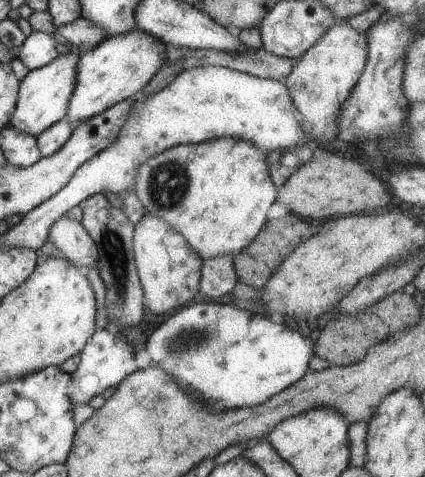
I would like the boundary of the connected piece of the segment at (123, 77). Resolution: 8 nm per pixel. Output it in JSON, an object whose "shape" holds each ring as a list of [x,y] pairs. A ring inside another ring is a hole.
{"shape":[[[135,28],[134,31],[124,33],[124,35],[107,37],[100,45],[96,45],[92,51],[79,55],[80,61],[78,61],[78,73],[76,73],[76,87],[74,87],[74,93],[72,93],[72,97],[70,97],[68,102],[68,111],[65,115],[72,127],[75,127],[82,121],[92,119],[92,117],[132,97],[134,94],[141,94],[144,87],[150,83],[150,80],[165,63],[166,48],[167,46],[162,41],[152,37],[150,33]]]}

